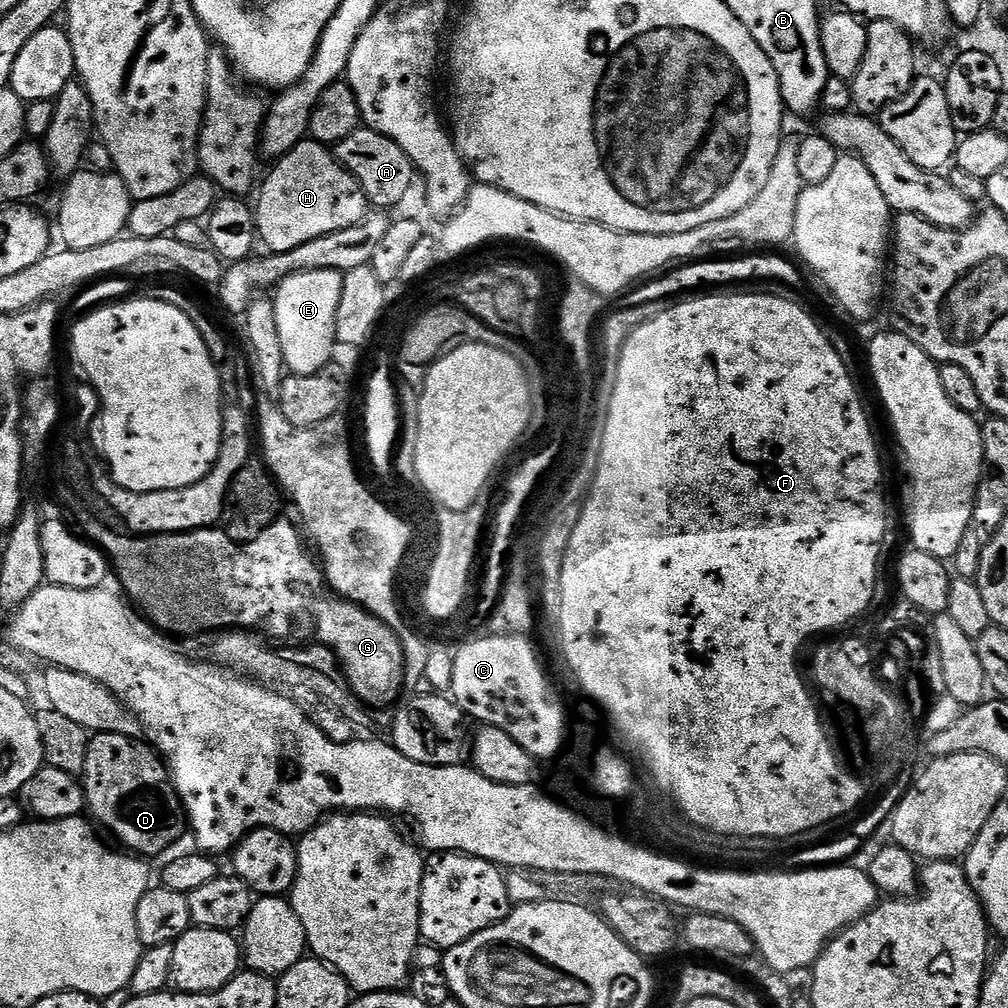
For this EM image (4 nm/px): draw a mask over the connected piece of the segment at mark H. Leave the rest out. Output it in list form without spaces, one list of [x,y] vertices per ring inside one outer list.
[[[305,142],[290,150],[285,156],[275,161],[272,173],[259,185],[260,197],[254,200],[256,214],[256,230],[258,240],[264,244],[269,253],[294,250],[294,246],[302,246],[319,236],[325,236],[338,230],[346,230],[370,215],[370,205],[364,197],[364,191],[358,181],[348,173],[325,145]]]

